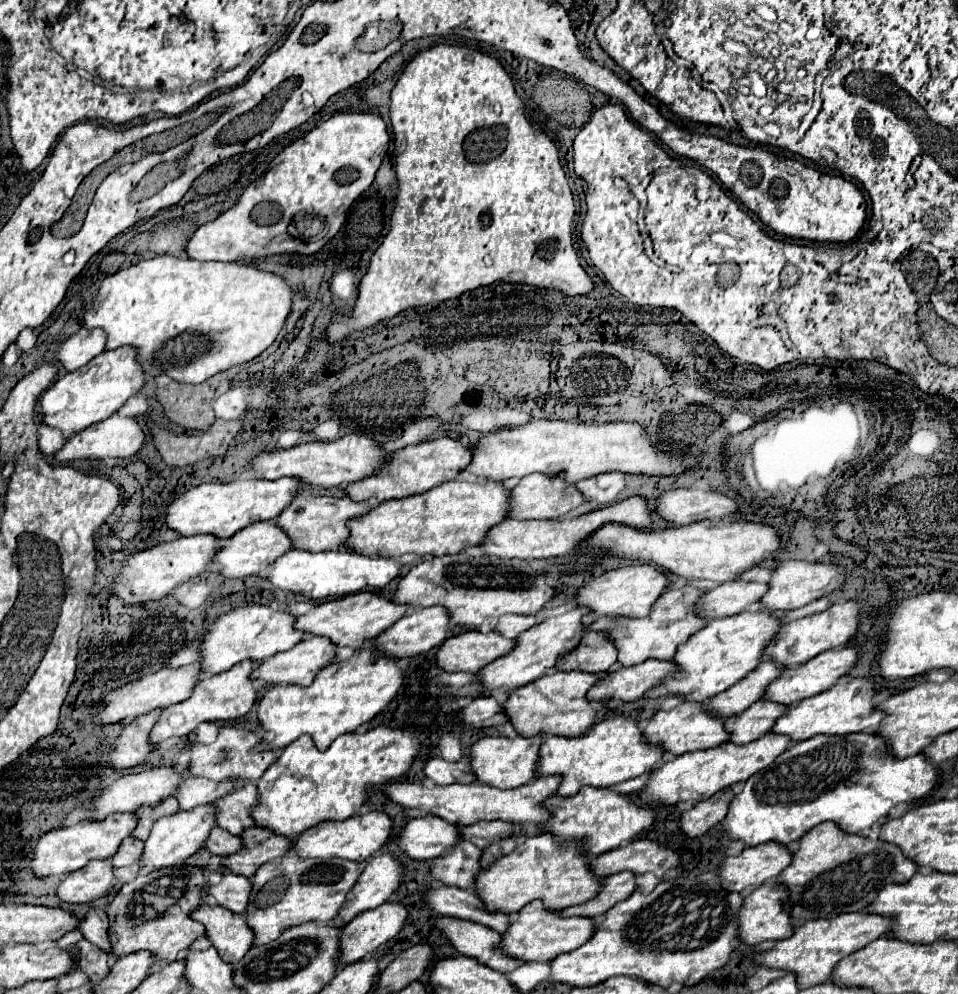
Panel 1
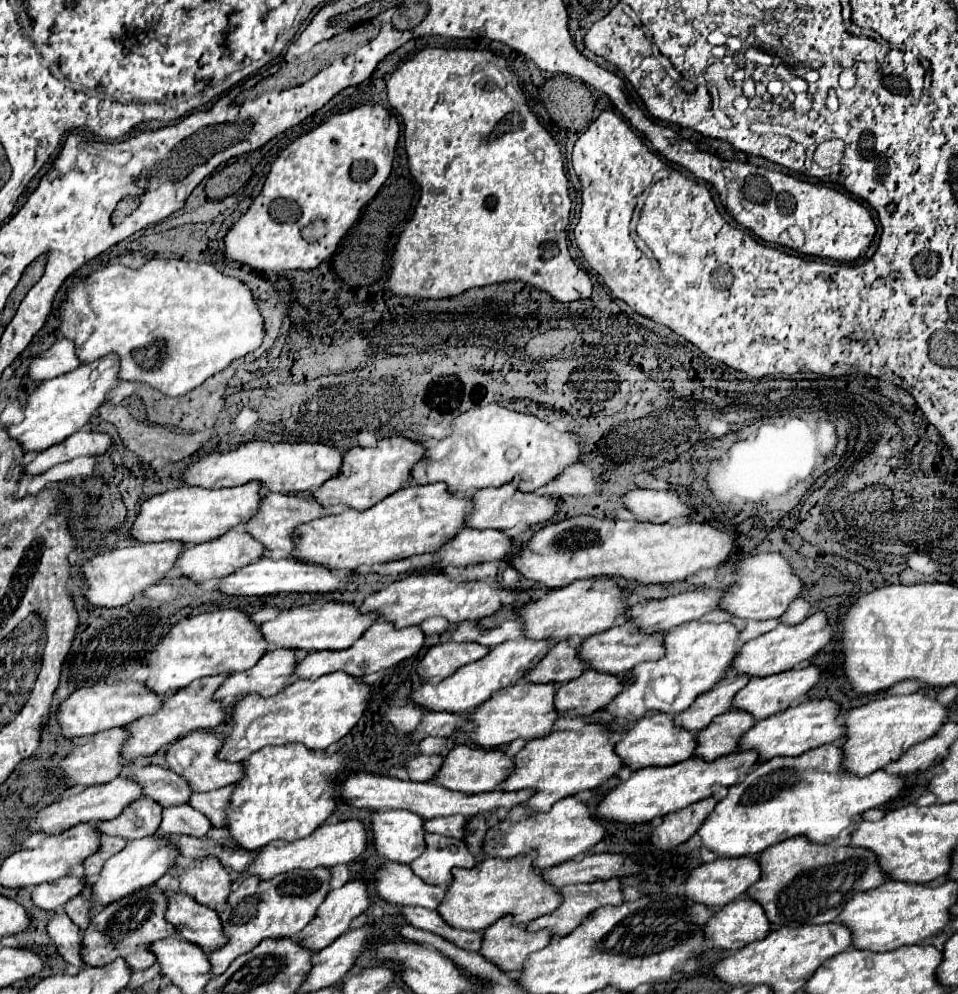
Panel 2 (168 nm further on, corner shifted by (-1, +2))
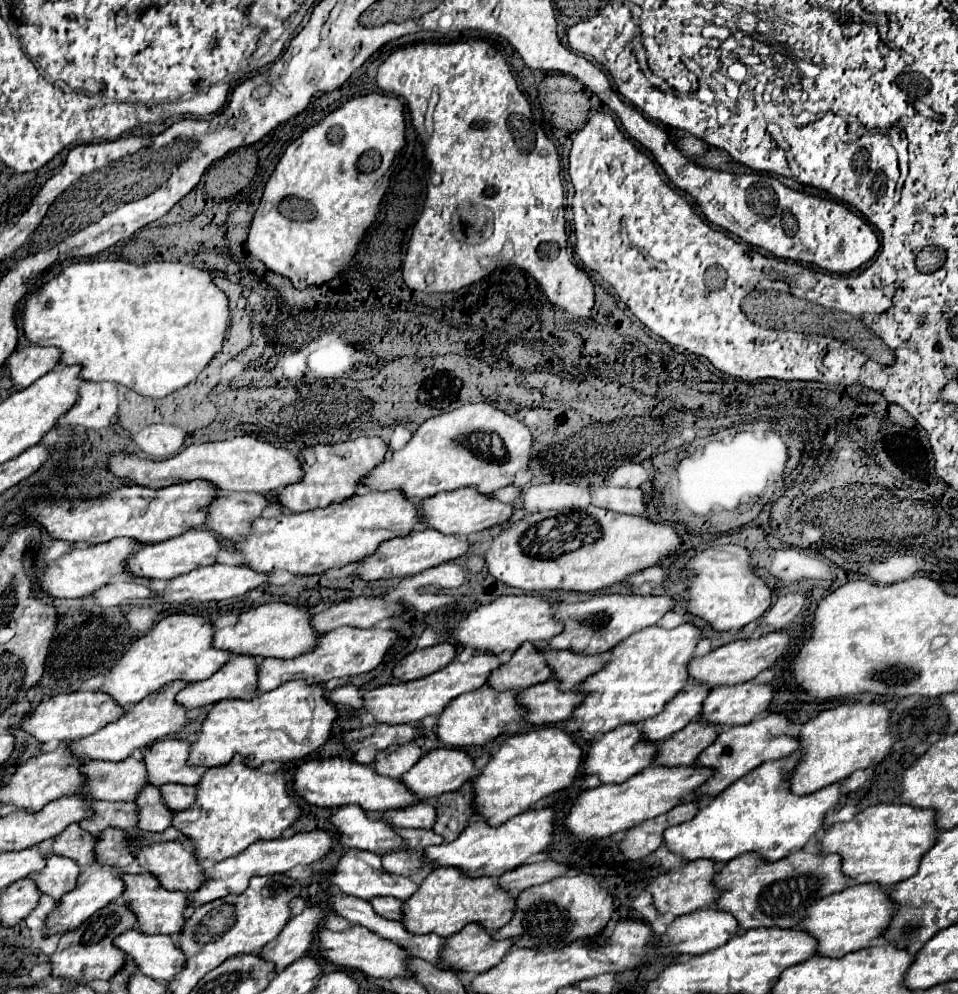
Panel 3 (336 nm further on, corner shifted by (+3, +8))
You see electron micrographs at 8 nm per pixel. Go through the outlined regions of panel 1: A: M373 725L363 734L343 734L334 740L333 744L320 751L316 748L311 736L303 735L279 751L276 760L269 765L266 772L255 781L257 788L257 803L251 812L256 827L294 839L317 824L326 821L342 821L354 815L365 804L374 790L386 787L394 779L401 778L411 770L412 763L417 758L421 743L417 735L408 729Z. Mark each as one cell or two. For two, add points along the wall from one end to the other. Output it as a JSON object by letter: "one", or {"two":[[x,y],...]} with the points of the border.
{"A":"one"}

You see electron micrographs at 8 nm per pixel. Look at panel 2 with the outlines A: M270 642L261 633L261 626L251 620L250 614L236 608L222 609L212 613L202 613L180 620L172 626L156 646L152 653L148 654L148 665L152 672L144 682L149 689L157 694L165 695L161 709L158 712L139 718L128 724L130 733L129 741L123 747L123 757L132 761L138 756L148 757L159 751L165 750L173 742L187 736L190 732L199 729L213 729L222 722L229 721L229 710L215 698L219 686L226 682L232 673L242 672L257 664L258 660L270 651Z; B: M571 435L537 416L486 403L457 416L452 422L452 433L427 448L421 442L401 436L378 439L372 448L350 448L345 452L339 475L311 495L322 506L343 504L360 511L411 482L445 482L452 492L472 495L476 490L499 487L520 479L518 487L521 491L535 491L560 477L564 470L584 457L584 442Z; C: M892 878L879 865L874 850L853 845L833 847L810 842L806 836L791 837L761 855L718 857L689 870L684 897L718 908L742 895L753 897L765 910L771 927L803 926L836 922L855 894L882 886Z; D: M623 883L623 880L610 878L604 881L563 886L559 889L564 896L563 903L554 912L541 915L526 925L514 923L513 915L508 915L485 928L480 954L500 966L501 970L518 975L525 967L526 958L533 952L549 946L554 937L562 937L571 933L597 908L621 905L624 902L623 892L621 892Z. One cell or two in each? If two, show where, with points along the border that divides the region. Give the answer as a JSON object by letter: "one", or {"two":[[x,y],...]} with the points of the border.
{"A":{"two":[[231,673],[228,671],[214,675],[205,675],[165,695]]},"B":{"two":[[426,448],[423,457],[411,470],[412,481]]},"C":{"two":[[758,855],[757,859],[761,868],[760,876],[746,890],[746,894]]},"D":{"two":[[526,925],[530,930],[547,928],[553,937]]}}

